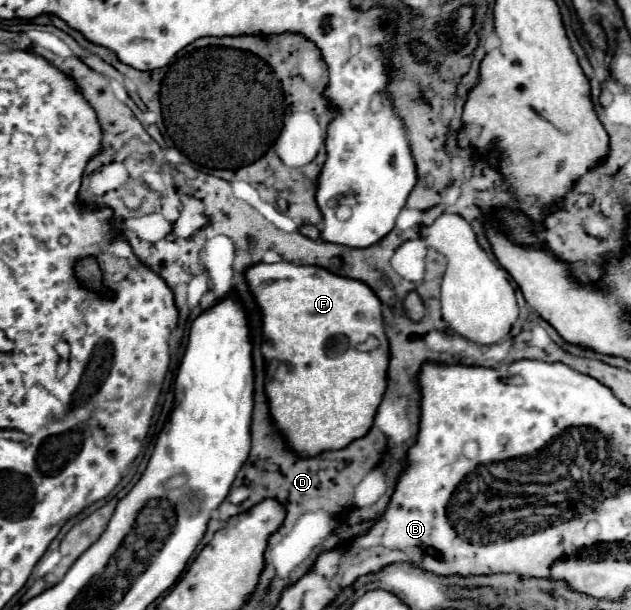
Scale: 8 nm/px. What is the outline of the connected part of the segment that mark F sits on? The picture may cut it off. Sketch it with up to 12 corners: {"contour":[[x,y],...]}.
{"contour":[[288,261],[244,277],[264,391],[300,457],[364,437],[386,391],[380,299]]}

